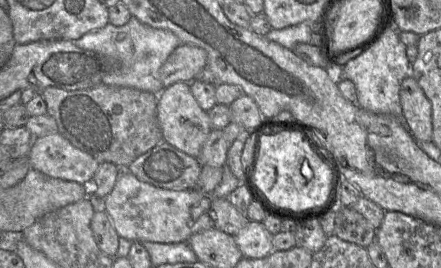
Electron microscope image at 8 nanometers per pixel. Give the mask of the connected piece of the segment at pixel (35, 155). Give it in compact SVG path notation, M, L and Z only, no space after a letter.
M59 133L34 138L27 160L31 169L45 176L85 186L90 185L100 166Z

